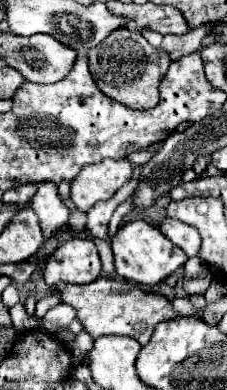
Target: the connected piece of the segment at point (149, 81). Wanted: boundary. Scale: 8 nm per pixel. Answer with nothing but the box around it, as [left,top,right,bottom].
[88,28,172,110]

